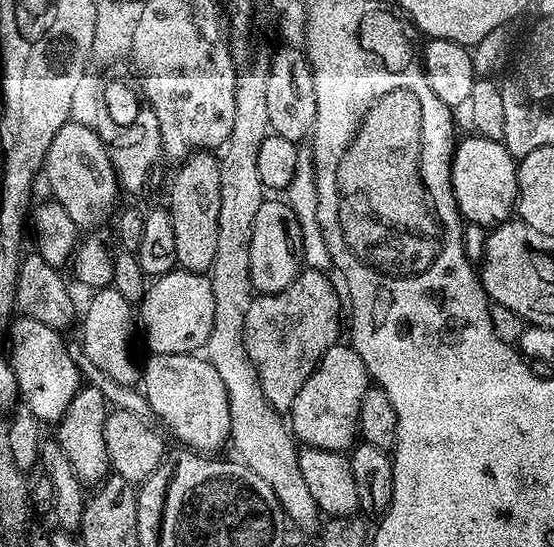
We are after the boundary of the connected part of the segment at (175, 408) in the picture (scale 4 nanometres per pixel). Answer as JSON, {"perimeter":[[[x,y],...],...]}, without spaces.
{"perimeter":[[[158,352],[146,355],[146,360],[139,372],[139,384],[144,396],[150,404],[152,415],[158,416],[167,427],[173,431],[177,440],[182,440],[186,449],[198,454],[213,454],[216,448],[226,447],[229,440],[229,403],[227,402],[227,390],[223,390],[223,381],[215,366],[197,354],[159,354]]]}

